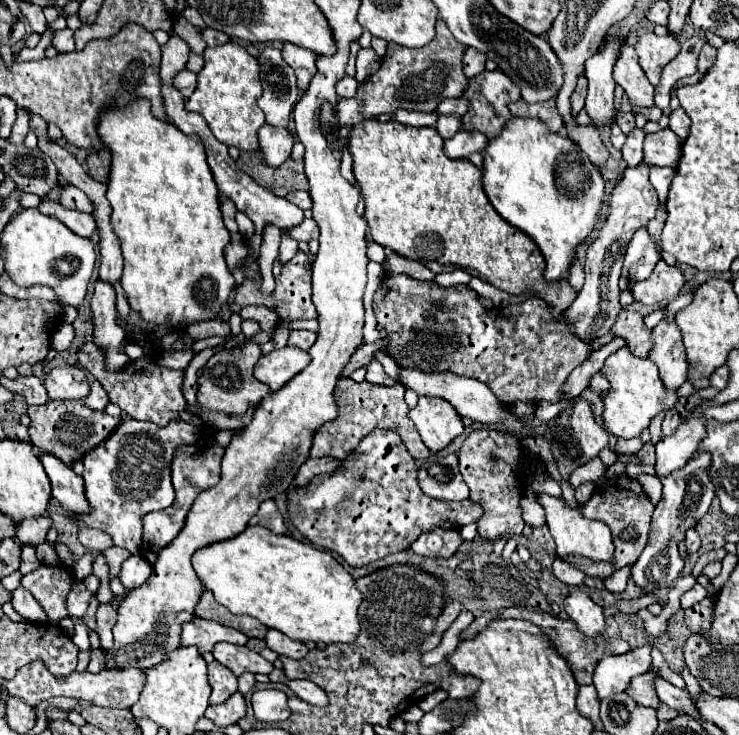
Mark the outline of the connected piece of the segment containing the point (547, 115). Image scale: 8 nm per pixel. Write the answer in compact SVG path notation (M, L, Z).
M555 98L545 100L545 102L537 102L537 104L529 104L523 100L511 102L509 106L513 116L523 116L523 118L539 118L541 122L545 122L549 126L549 130L561 132L563 130L563 122L559 118L559 112L555 110Z

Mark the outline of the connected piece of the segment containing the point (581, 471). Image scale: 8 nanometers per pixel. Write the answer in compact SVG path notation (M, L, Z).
M597 456L597 458L591 458L587 464L579 466L579 468L571 474L571 486L577 488L577 486L581 486L581 484L587 482L587 480L599 482L599 480L605 476L605 470L607 470L607 466L601 462L599 456Z

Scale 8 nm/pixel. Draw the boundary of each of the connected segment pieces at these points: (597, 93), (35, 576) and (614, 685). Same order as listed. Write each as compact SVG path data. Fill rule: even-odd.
M621 30L609 32L597 52L585 62L585 76L589 80L589 94L585 102L585 110L593 118L593 124L611 124L615 122L613 112L613 66L619 58L619 52L627 40L627 34Z
M41 564L37 570L21 578L21 586L33 594L49 620L63 620L69 616L65 600L73 584L73 572L63 564Z
M639 646L629 650L621 656L607 656L603 658L593 674L593 684L597 688L599 698L605 698L607 694L625 692L629 682L635 676L641 676L649 672L651 668L651 656L649 646Z

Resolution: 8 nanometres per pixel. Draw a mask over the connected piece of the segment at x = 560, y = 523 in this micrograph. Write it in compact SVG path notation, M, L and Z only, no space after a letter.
M537 494L537 502L543 506L545 510L545 522L547 528L551 532L551 536L555 538L557 544L557 554L563 558L567 554L579 554L579 556L587 556L591 560L611 560L613 554L613 542L611 542L611 530L603 524L603 522L595 522L595 520L587 520L579 506L571 508L563 498L553 498L549 494Z

